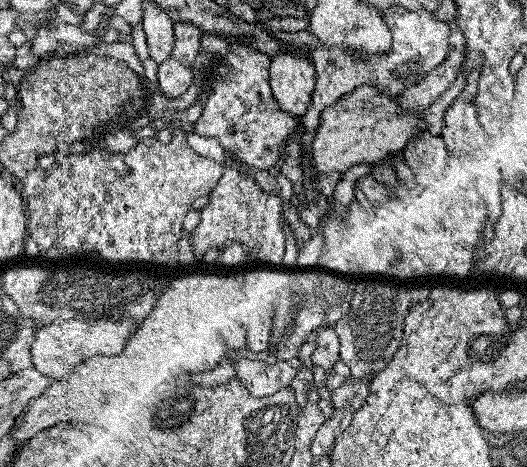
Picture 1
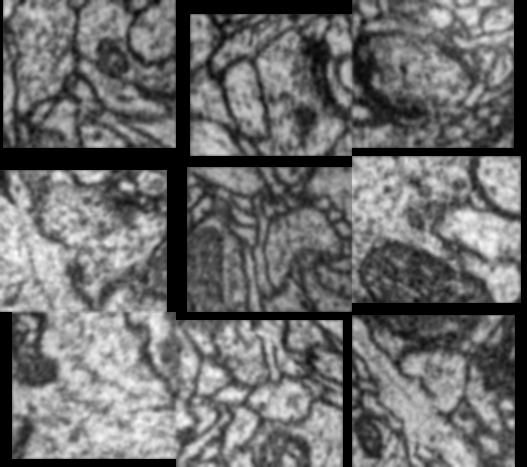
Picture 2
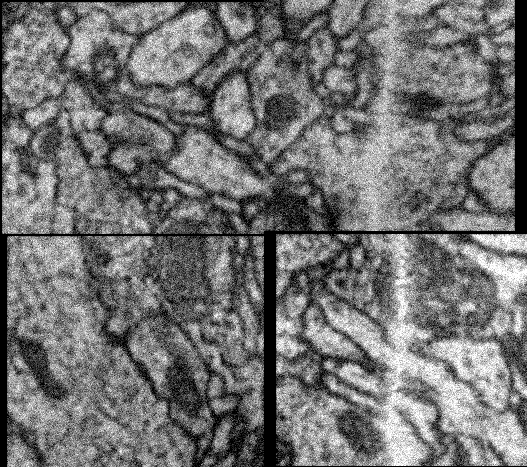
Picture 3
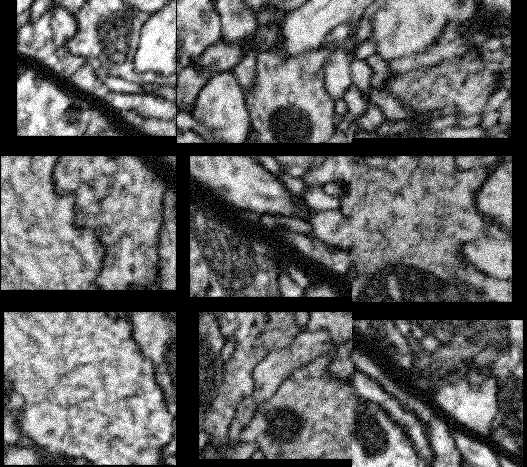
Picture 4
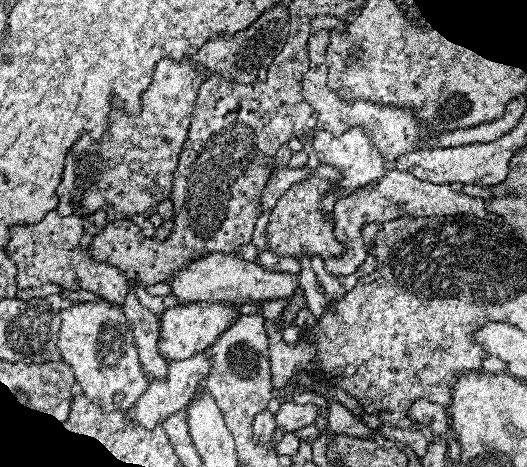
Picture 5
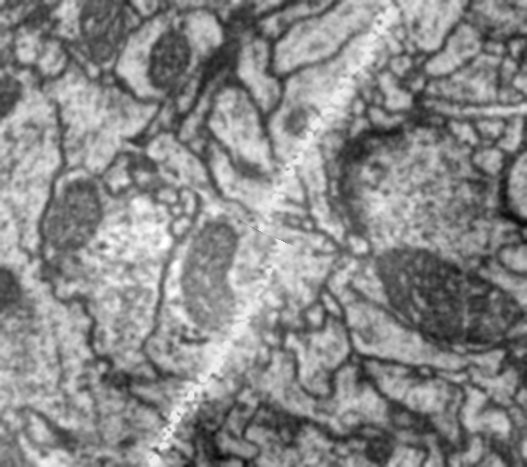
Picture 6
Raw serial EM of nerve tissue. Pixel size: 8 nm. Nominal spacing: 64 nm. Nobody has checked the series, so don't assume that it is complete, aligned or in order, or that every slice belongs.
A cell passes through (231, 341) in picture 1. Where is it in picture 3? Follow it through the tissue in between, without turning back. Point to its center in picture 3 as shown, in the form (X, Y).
(324, 340)

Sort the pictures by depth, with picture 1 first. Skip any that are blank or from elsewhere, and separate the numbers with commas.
1, 2, 3, 4, 5, 6

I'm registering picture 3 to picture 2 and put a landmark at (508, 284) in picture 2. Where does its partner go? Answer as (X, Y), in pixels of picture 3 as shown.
(504, 271)

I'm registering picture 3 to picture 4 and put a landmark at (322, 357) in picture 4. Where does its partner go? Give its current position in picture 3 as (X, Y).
(281, 377)

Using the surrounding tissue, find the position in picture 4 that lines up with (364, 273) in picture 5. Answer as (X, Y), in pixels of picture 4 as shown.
(353, 266)

